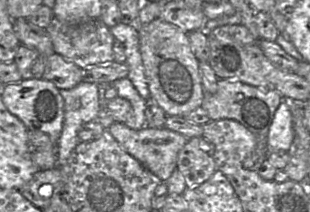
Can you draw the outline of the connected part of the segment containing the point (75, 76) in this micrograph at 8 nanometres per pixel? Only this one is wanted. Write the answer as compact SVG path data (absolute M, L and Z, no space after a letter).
M54 53L45 59L43 78L51 81L59 90L72 89L83 82L83 68Z

